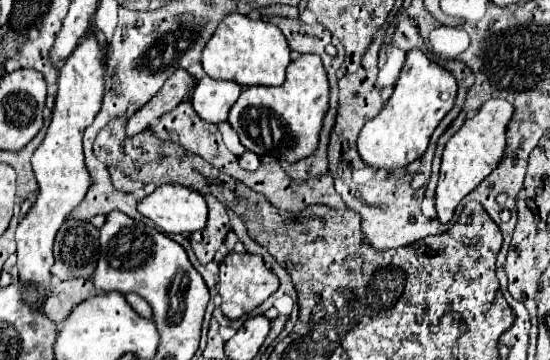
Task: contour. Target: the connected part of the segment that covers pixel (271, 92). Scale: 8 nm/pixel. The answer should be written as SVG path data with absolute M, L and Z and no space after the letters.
M301 54L297 60L293 60L287 68L287 78L281 86L249 86L243 88L239 100L233 104L229 112L229 124L239 134L241 144L255 152L257 156L273 156L277 160L285 160L289 164L299 162L307 156L313 156L319 146L319 134L325 120L325 114L329 110L329 80L327 70L319 56L315 54Z

